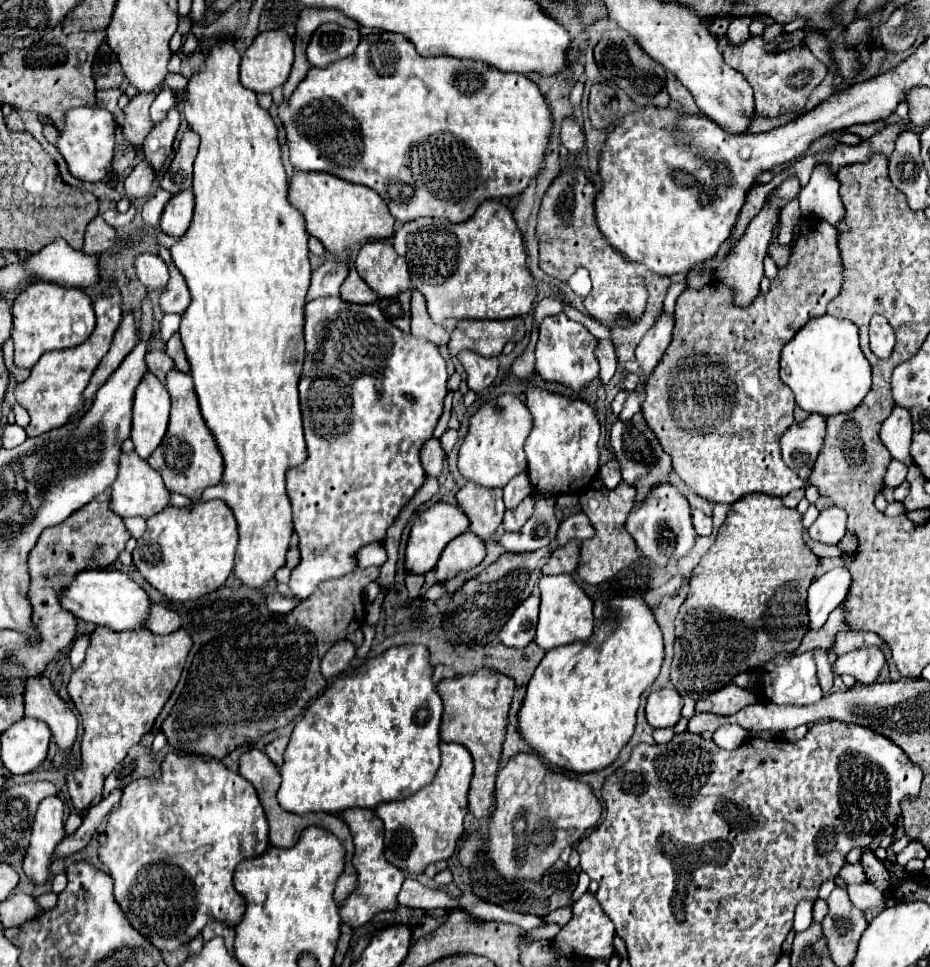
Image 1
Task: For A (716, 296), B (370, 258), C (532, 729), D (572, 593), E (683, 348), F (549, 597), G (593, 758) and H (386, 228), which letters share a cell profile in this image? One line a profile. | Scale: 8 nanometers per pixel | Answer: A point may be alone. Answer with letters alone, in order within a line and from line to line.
A E
B
C G
D F
H

